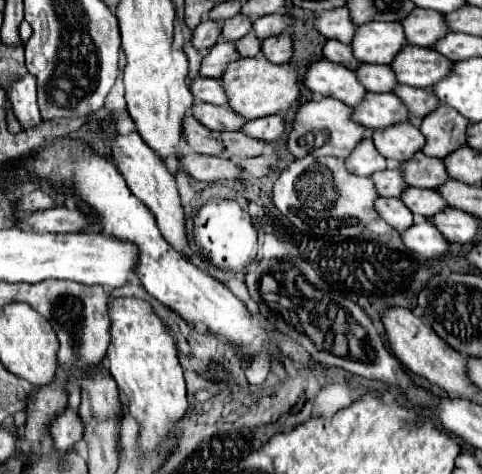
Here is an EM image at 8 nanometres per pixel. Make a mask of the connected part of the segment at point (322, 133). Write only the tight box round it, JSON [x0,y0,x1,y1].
[288,97,372,159]

